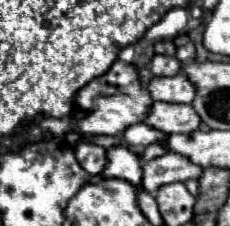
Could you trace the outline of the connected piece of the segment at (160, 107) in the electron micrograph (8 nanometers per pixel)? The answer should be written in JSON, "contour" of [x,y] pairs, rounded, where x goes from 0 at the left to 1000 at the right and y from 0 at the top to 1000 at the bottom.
{"contour":[[[661,451],[652,504],[635,504],[626,549],[704,575],[713,593],[783,584],[817,593],[861,575],[870,522],[826,460],[730,460],[730,451]]]}

